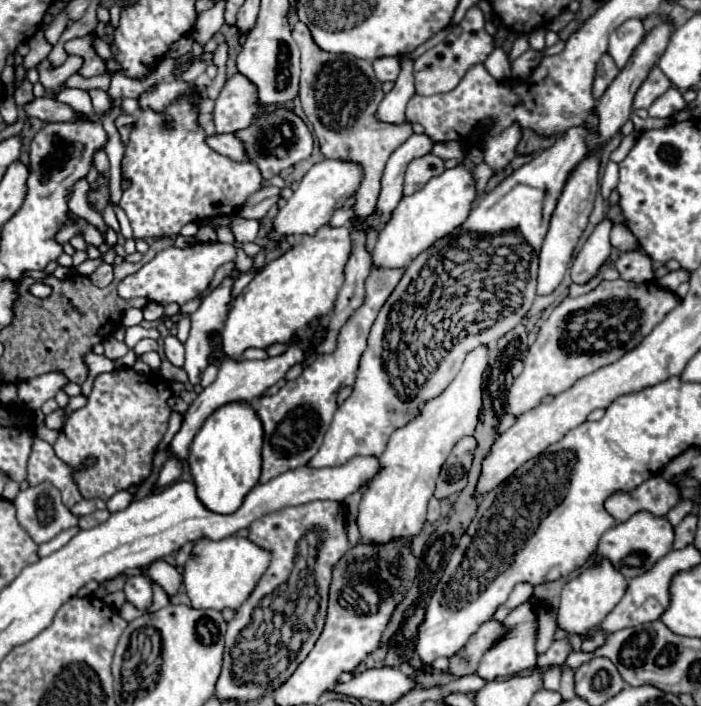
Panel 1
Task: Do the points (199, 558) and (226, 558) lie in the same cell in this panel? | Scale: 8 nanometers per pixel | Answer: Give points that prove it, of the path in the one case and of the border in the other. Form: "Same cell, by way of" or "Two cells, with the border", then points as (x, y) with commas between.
Same cell, by way of (212, 559)

